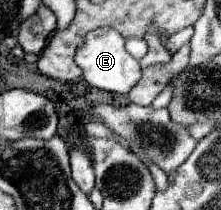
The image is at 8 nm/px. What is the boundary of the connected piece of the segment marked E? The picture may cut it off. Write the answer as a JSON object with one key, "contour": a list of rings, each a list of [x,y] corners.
{"contour":[[[113,27],[89,31],[75,53],[75,63],[83,71],[83,79],[97,89],[113,93],[129,93],[141,77],[141,65],[125,51],[125,37]]]}

